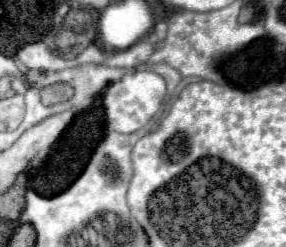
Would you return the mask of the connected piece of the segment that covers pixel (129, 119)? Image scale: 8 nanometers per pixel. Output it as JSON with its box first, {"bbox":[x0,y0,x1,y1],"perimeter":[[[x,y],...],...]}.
{"bbox":[104,71,166,133],"perimeter":[[[134,71],[124,75],[120,81],[110,83],[104,93],[104,111],[108,129],[118,133],[134,133],[142,129],[160,109],[166,95],[166,83],[158,73],[152,71]]]}

